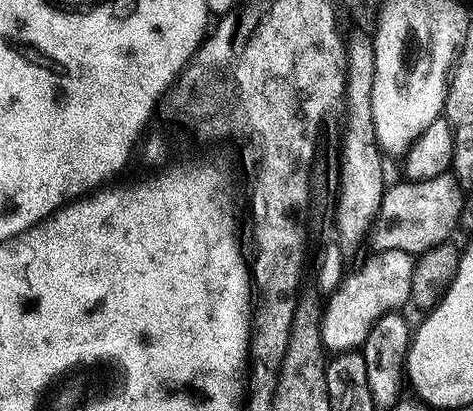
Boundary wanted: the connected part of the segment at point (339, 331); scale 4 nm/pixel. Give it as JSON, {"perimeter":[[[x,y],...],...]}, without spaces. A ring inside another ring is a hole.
{"perimeter":[[[392,250],[377,252],[358,270],[350,269],[333,294],[328,295],[321,315],[321,343],[329,352],[353,352],[364,346],[367,332],[379,316],[398,311],[411,299],[411,272],[414,255]]]}

